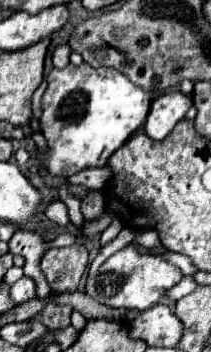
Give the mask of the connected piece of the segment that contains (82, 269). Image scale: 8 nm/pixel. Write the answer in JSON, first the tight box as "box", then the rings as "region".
{"box":[41,242,87,292],"region":[[[81,242],[65,248],[49,248],[41,258],[41,270],[53,292],[75,292],[83,274],[87,272],[87,248]]]}

